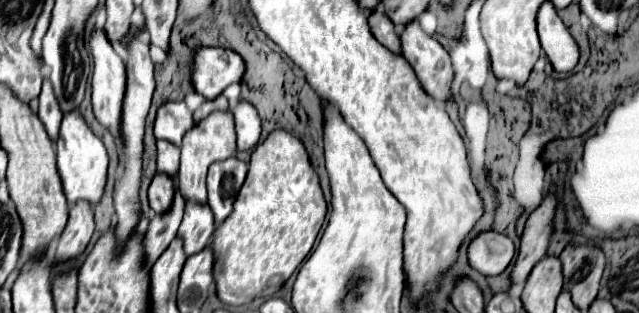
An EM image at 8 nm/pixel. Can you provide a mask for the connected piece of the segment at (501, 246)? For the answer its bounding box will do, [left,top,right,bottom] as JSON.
[468,232,514,276]

